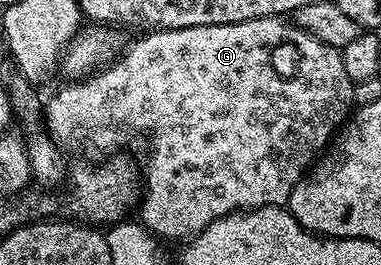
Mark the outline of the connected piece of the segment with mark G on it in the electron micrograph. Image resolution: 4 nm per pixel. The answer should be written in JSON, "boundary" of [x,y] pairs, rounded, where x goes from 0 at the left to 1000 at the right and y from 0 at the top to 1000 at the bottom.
{"boundary":[[[711,64],[706,72],[664,72],[661,79],[630,79],[609,94],[504,94],[483,109],[451,109],[449,117],[396,113],[375,147],[362,147],[352,166],[333,174],[320,204],[299,226],[297,238],[281,238],[276,253],[255,264],[241,283],[228,283],[202,306],[176,309],[176,328],[163,328],[129,377],[115,389],[115,479],[126,498],[129,521],[150,540],[155,558],[173,555],[239,555],[247,570],[299,570],[307,555],[341,555],[362,521],[383,525],[383,645],[378,630],[378,702],[367,721],[367,796],[373,781],[373,819],[367,842],[394,872],[396,887],[417,906],[433,902],[478,902],[475,909],[496,909],[509,891],[522,887],[538,857],[556,849],[556,834],[567,834],[577,819],[604,811],[614,796],[659,796],[675,781],[735,781],[759,770],[766,713],[787,687],[790,675],[816,642],[819,619],[837,596],[840,574],[879,521],[882,498],[911,460],[913,438],[929,404],[929,309],[913,291],[913,275],[903,275],[903,230],[898,226],[898,196],[885,177],[864,177],[850,155],[840,155],[829,140],[819,140],[814,121],[801,117],[795,102],[782,98],[769,79],[753,79],[740,64]]]}

